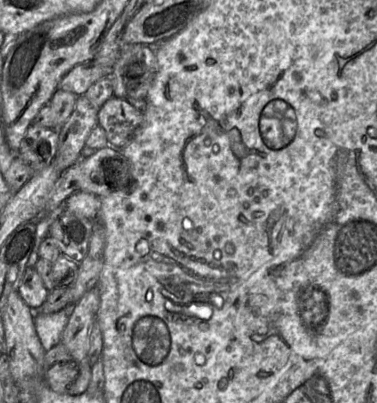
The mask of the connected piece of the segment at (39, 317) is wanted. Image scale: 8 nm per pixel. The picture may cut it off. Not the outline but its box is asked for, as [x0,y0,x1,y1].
[34,307,71,351]

